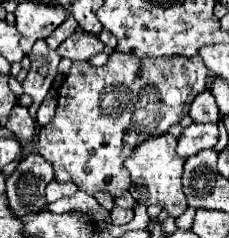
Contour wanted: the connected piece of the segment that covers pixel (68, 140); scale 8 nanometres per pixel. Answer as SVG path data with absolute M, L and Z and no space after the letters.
M113 52L103 68L73 62L57 98L55 118L37 134L39 154L55 168L57 182L73 182L87 194L109 192L115 198L129 190L123 160L135 144L151 138L151 130L167 130L187 116L191 100L207 88L209 70L199 56L139 58Z

